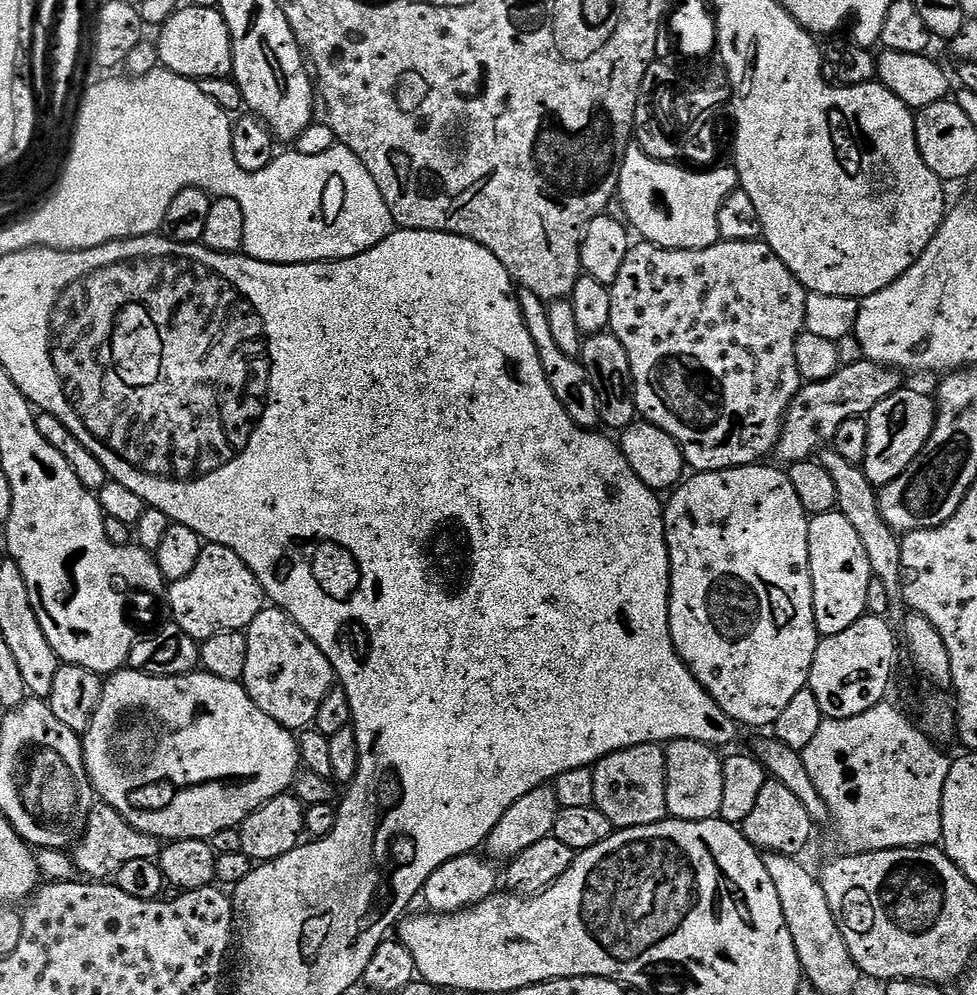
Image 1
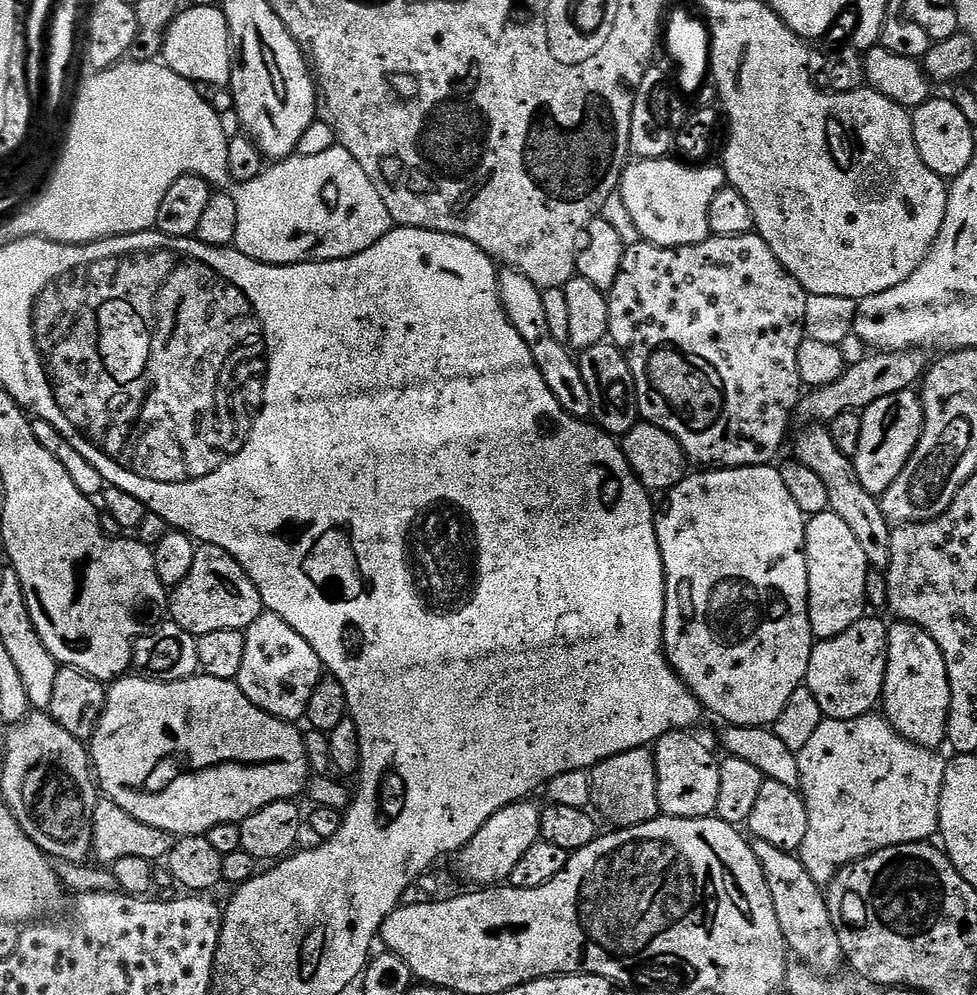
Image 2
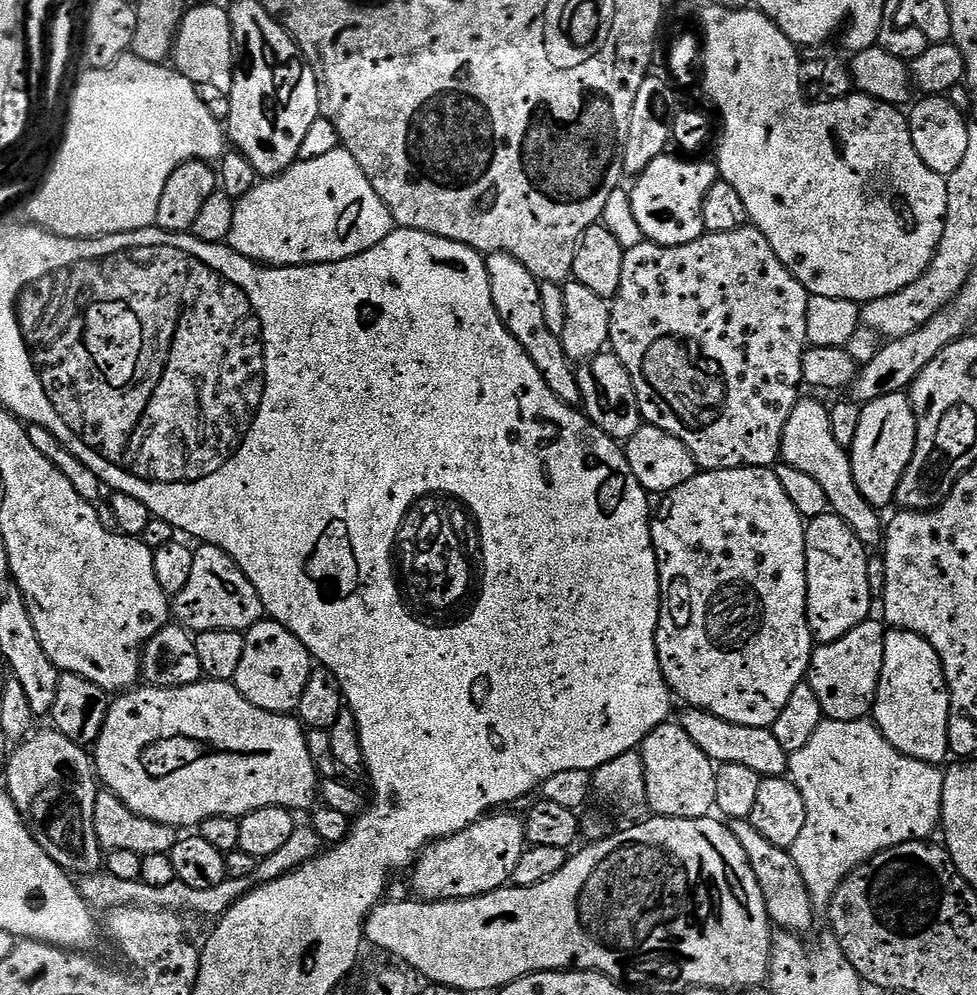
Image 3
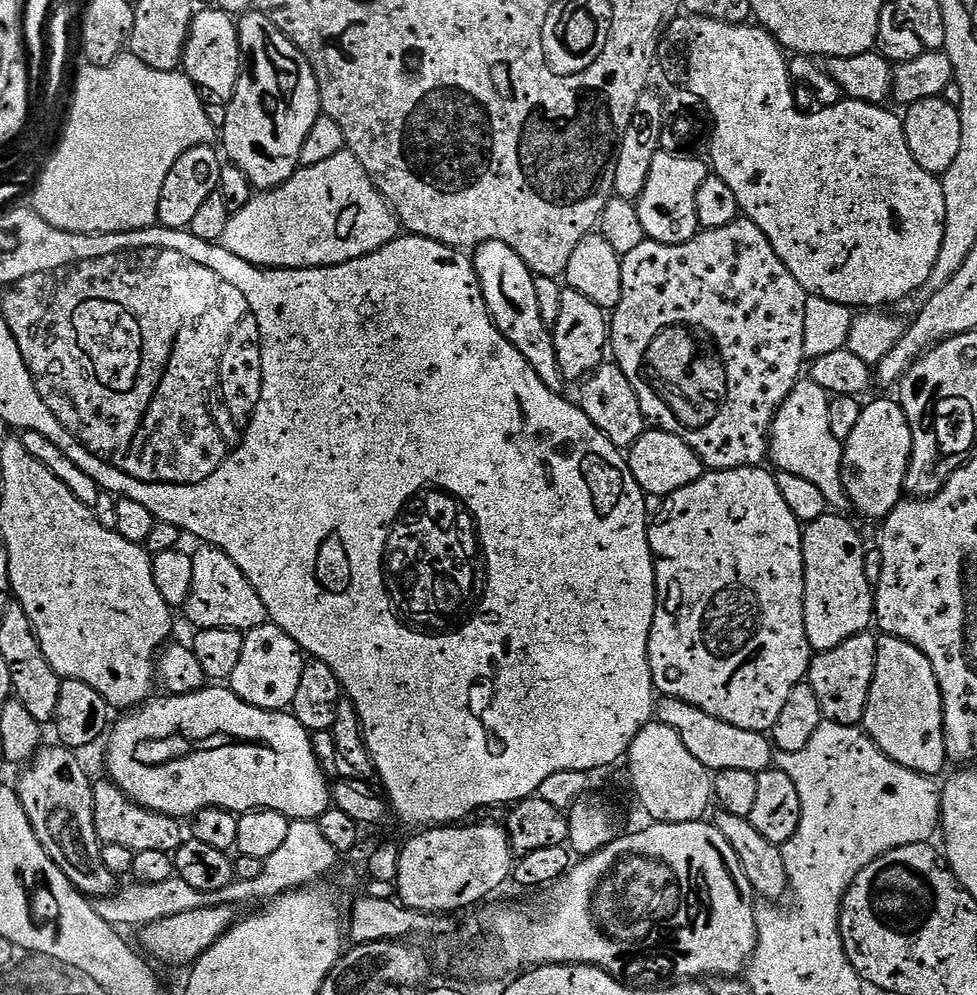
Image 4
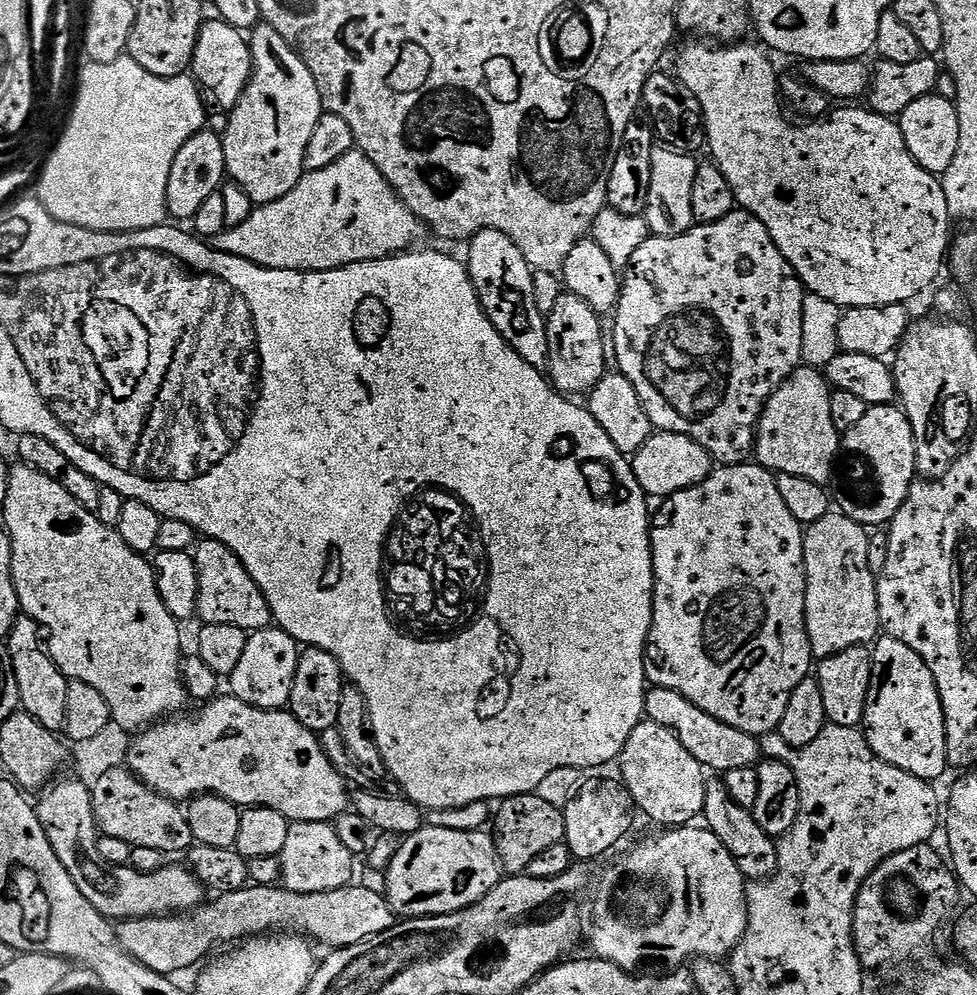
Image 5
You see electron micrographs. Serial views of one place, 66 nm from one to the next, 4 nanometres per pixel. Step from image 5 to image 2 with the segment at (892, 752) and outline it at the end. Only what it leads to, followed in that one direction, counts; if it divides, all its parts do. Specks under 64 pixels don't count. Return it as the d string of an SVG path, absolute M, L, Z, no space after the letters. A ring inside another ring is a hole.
M904 621L889 625L887 644L887 670L881 696L883 715L908 741L923 748L939 749L947 739L948 714L952 706L952 691L942 650L921 627Z

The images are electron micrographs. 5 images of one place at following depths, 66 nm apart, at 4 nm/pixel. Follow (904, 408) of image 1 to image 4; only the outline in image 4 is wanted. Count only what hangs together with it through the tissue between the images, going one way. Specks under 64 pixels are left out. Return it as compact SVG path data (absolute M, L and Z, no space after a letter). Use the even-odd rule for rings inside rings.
M895 399L892 400L876 400L873 404L870 402L864 404L862 410L862 418L858 418L858 423L855 424L854 430L850 433L850 438L843 441L844 445L844 490L848 494L851 507L856 507L864 516L869 516L870 519L876 522L883 521L885 516L888 516L894 510L894 506L899 504L902 497L905 495L904 483L906 482L906 474L908 473L908 463L912 457L912 431L910 430L910 422L906 418L906 414L902 410L902 406Z

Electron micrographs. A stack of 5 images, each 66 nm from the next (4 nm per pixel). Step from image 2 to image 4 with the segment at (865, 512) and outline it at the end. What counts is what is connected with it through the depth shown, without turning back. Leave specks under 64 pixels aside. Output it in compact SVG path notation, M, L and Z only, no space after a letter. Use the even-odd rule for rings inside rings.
M801 378L776 412L772 431L768 437L768 454L771 463L776 463L775 467L779 471L786 474L798 474L798 478L806 478L806 482L814 482L814 486L818 486L818 490L822 490L822 498L826 498L828 505L847 505L849 498L844 490L844 473L842 471L844 467L844 445L841 440L834 438L834 434L830 430L829 399L829 392L822 390L822 386L818 386L818 382L814 382L810 378Z

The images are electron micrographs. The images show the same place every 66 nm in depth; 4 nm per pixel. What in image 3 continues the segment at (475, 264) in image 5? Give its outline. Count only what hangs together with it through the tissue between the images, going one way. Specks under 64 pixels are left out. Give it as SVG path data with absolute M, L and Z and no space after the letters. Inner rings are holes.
M493 252L487 257L488 273L490 274L490 290L494 294L494 306L498 310L498 318L506 326L506 330L530 354L530 362L538 366L538 374L546 382L550 390L563 404L573 406L581 403L580 387L576 377L577 369L569 360L566 350L562 350L560 338L546 326L546 318L542 314L542 298L540 297L541 281L526 270L522 260L515 260L505 252Z

